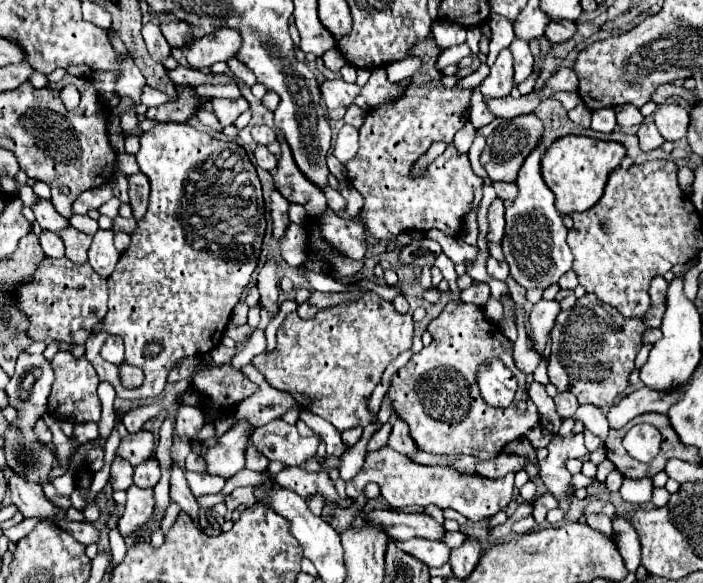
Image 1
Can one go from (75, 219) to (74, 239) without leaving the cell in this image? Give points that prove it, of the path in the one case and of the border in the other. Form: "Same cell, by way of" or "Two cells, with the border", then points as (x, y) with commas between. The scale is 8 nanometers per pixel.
Two cells, with the border (71, 227), (76, 228), (81, 232), (84, 232), (91, 238)

